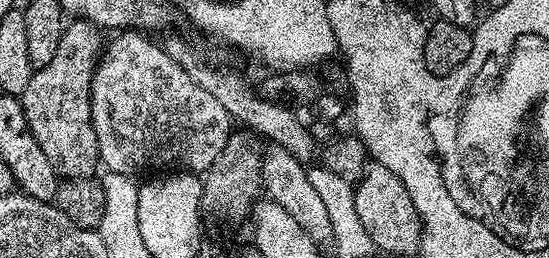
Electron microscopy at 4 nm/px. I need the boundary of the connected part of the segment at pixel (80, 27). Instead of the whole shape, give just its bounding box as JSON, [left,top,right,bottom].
[20,21,104,179]

